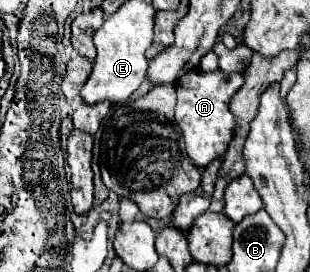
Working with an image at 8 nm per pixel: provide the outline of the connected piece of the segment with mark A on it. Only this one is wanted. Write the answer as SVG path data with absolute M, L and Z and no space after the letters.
M190 70L176 82L176 122L182 128L186 152L194 166L200 170L208 166L214 158L222 158L230 138L234 136L234 116L230 114L230 98L238 86L242 86L244 78L238 72L202 72Z

